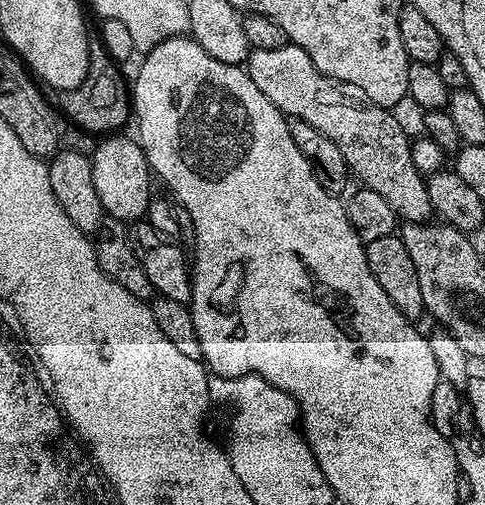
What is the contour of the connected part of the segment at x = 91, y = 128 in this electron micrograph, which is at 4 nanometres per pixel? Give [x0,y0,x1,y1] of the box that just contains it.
[61,39,133,134]

